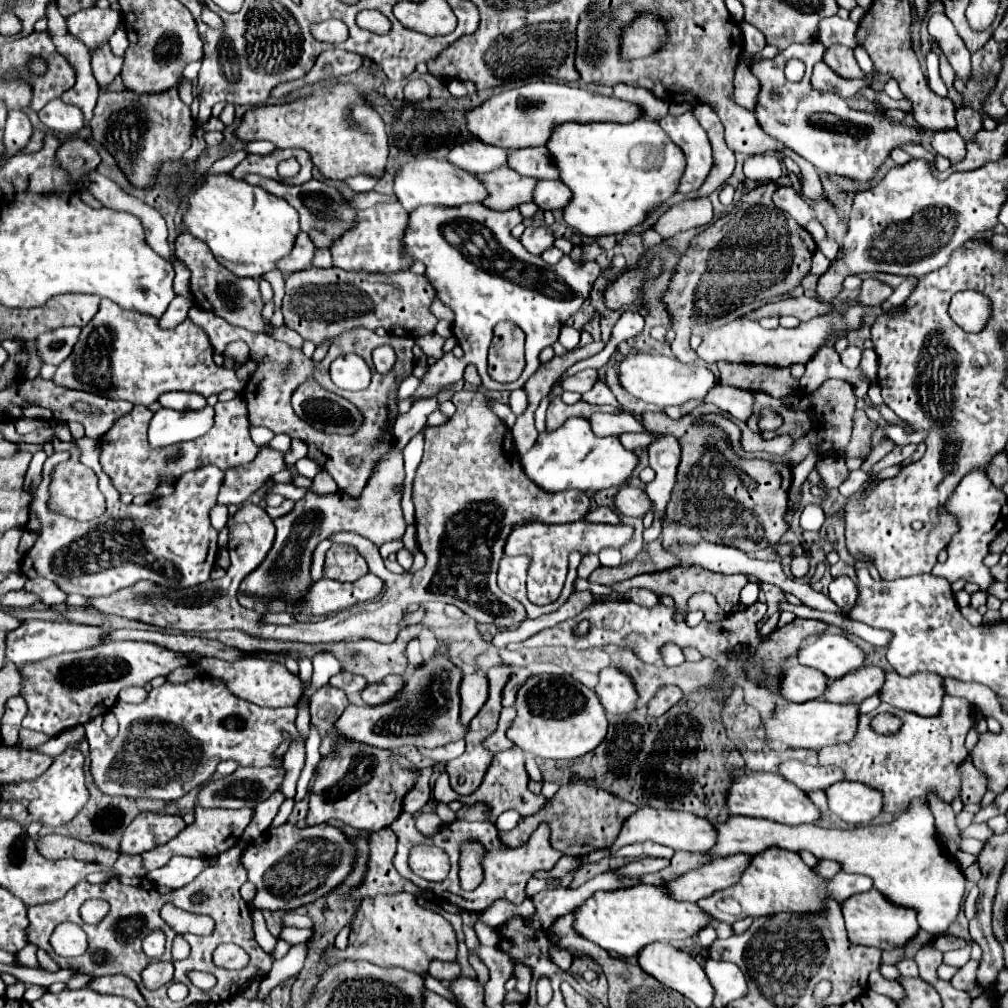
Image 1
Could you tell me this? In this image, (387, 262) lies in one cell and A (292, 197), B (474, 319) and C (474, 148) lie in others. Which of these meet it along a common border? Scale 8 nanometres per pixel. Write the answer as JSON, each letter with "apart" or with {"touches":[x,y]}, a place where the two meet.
{"A":{"touches":[348,231]},"B":{"touches":[401,240]},"C":"apart"}

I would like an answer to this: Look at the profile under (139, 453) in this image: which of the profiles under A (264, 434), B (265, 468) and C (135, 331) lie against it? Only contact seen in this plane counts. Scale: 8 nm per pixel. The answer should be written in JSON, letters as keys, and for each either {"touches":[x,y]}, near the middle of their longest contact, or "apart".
{"A":{"touches":[253,440]},"B":{"touches":[245,464]},"C":{"touches":[142,404]}}

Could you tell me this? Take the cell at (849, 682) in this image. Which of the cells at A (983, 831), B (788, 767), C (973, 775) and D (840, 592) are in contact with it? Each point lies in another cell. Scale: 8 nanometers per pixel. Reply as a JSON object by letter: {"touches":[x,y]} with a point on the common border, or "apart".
{"A":"apart","B":"apart","C":"apart","D":"apart"}

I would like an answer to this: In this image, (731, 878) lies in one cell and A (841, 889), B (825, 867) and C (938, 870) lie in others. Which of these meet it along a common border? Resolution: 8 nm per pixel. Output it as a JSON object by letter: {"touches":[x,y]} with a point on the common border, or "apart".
{"A":{"touches":[730,885]},"B":"apart","C":{"touches":[736,852]}}

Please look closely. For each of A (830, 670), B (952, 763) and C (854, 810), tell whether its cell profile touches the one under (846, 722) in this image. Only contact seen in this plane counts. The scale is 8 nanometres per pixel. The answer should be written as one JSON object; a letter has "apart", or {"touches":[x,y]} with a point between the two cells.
{"A":"apart","B":{"touches":[845,742]},"C":"apart"}

